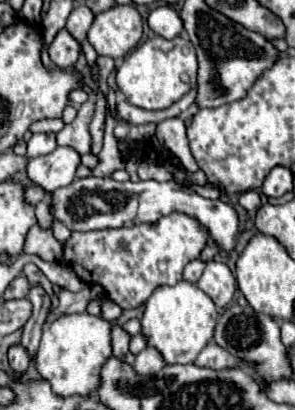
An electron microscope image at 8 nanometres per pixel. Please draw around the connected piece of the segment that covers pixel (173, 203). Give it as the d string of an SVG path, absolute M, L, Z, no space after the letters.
M94 176L76 178L72 184L50 192L50 206L54 208L54 218L72 232L106 230L106 228L156 222L160 220L160 214L170 214L178 210L198 218L200 224L208 228L210 238L222 250L232 250L238 240L238 214L232 206L228 206L222 200L202 198L200 194L178 182L154 182L154 180L116 182L112 178L94 178Z

